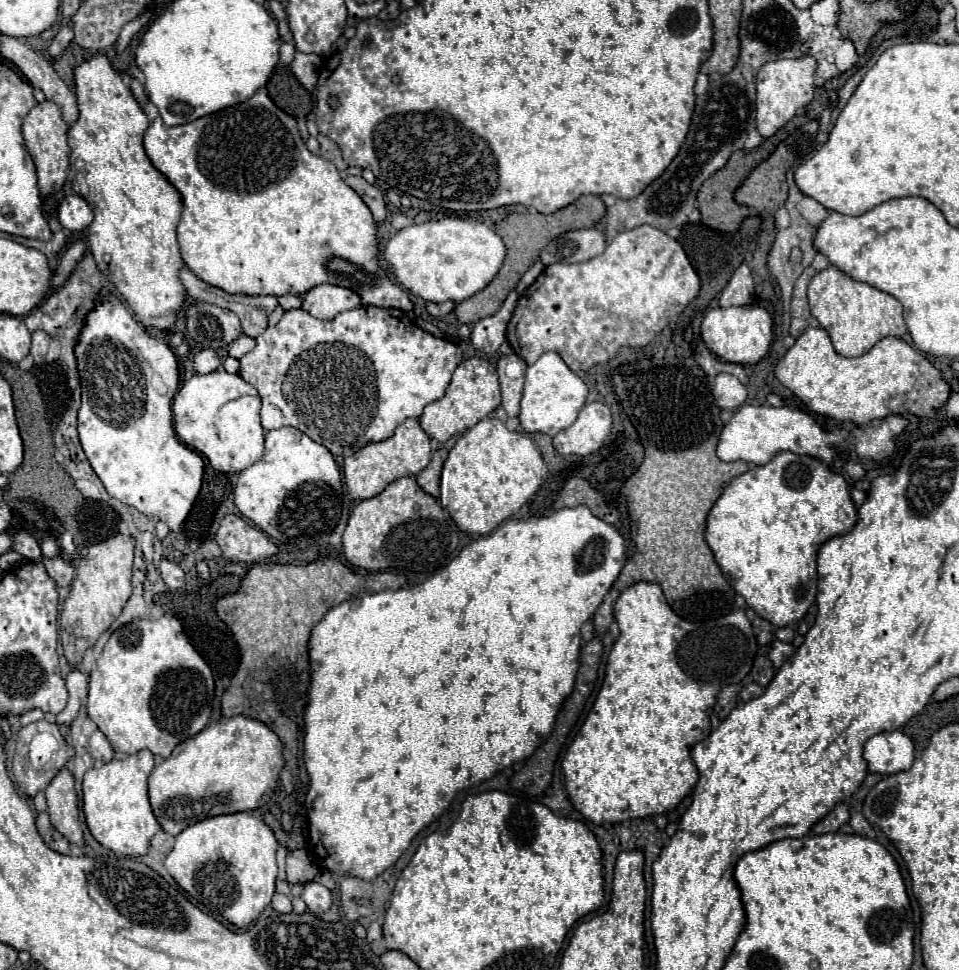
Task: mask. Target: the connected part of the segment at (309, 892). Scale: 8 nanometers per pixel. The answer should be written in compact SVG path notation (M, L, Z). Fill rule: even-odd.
M307 882L305 888L303 888L303 896L301 896L307 904L307 908L313 912L313 914L321 914L321 912L327 912L333 904L333 894L323 886L323 884L317 884L317 882Z

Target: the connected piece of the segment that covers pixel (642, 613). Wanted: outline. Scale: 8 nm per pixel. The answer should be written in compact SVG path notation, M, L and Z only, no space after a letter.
M637 582L627 588L615 604L615 620L621 636L609 654L605 682L563 758L567 794L573 806L593 824L667 814L695 788L697 768L691 760L691 748L711 732L709 712L719 690L741 682L759 650L745 610L733 610L717 622L705 622L705 626L687 622L671 610L661 586L655 582Z

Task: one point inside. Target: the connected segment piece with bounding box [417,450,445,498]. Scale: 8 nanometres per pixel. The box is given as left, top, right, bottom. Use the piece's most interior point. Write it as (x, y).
(428, 479)

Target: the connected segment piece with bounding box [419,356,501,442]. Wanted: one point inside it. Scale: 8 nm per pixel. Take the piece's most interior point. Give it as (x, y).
(474, 392)

